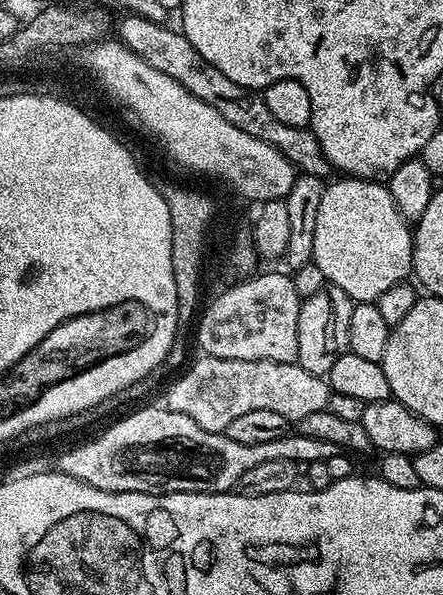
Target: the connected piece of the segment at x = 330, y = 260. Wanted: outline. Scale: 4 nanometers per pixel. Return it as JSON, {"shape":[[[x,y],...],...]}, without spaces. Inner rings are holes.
{"shape":[[[375,179],[339,180],[343,181],[332,180],[330,184],[324,188],[323,194],[321,195],[321,203],[317,207],[317,227],[313,227],[313,261],[317,267],[321,267],[321,271],[324,272],[326,280],[330,282],[330,284],[341,287],[341,291],[345,291],[349,294],[352,301],[356,303],[374,303],[379,300],[381,294],[385,291],[389,291],[389,287],[406,282],[408,278],[412,276],[413,266],[411,256],[413,255],[413,229],[409,222],[397,211],[397,203],[393,203],[391,193],[387,189],[386,184],[380,183]]]}

